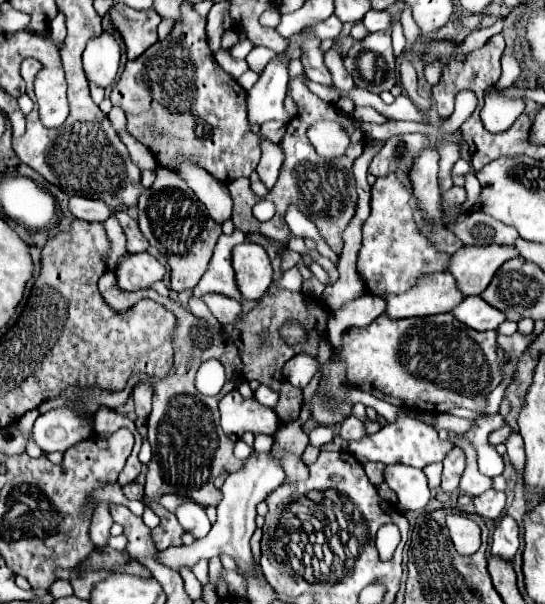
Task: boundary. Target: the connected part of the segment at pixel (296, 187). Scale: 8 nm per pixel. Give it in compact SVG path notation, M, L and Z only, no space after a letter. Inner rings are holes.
M296 77L290 81L290 95L294 97L294 101L298 103L298 107L302 107L300 115L296 115L288 125L286 125L286 135L284 139L280 141L282 149L284 149L284 163L282 163L282 169L280 169L280 177L276 181L276 185L266 193L264 199L268 201L274 201L276 203L276 215L266 221L266 223L260 223L254 215L252 215L252 207L258 203L258 195L252 193L250 189L250 179L236 179L228 185L230 189L230 195L234 199L234 215L232 215L232 221L234 221L234 227L248 233L248 231L260 231L268 237L272 237L274 241L280 241L280 243L286 243L292 235L292 231L288 229L286 221L284 221L284 215L286 215L286 209L290 205L298 207L316 227L318 227L318 233L320 237L330 245L330 249L340 255L342 251L342 239L340 239L340 233L348 227L350 219L354 217L356 213L356 201L358 201L358 193L356 193L356 179L352 175L352 163L362 155L364 151L364 145L366 145L366 135L362 133L362 129L356 127L356 121L350 117L350 115L344 115L340 111L336 111L334 105L322 101L320 97L316 97L306 85L304 85L304 77ZM318 119L334 119L338 121L348 137L350 137L350 145L346 147L346 153L338 159L332 159L332 161L326 161L322 159L312 143L308 143L308 137L306 137L306 131L308 127L318 121Z

